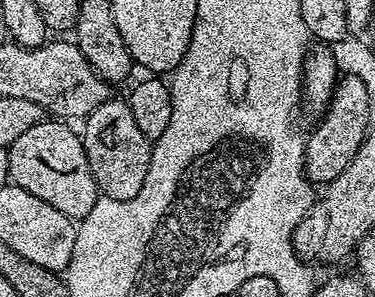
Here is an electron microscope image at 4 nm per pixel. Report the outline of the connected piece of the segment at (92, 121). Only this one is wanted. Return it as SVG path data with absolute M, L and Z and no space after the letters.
M123 99L104 102L84 120L83 127L82 143L98 192L106 200L116 203L137 196L139 190L143 189L147 171L150 169L152 142L140 132L128 102Z

